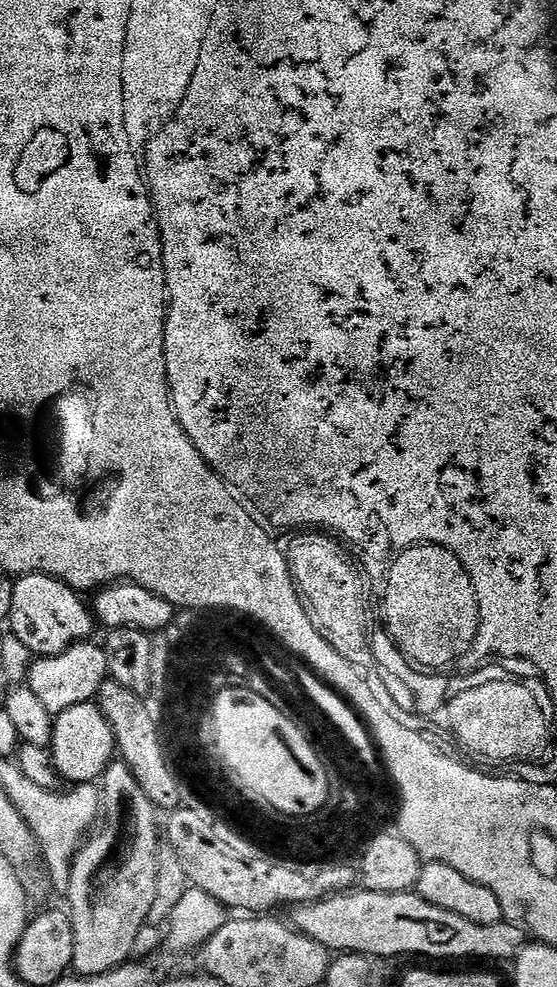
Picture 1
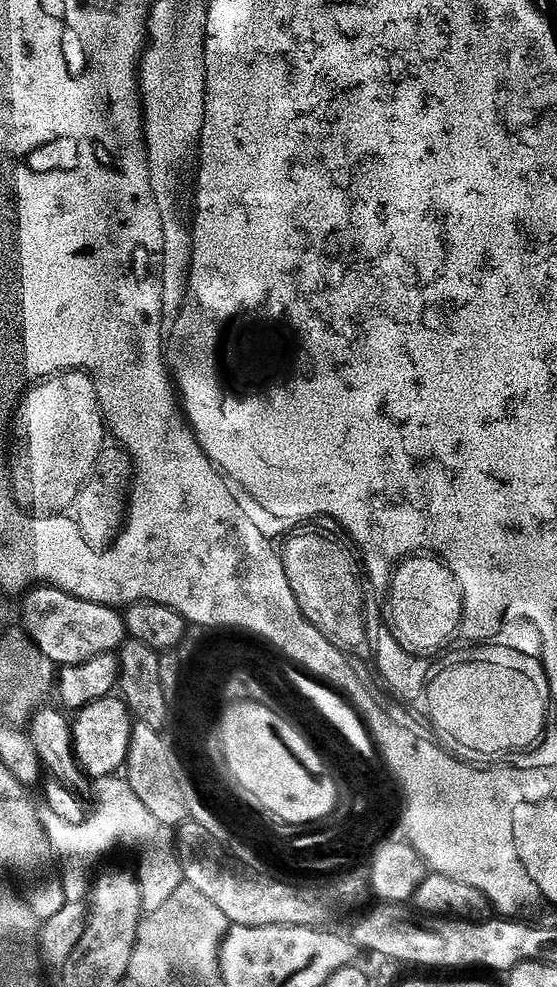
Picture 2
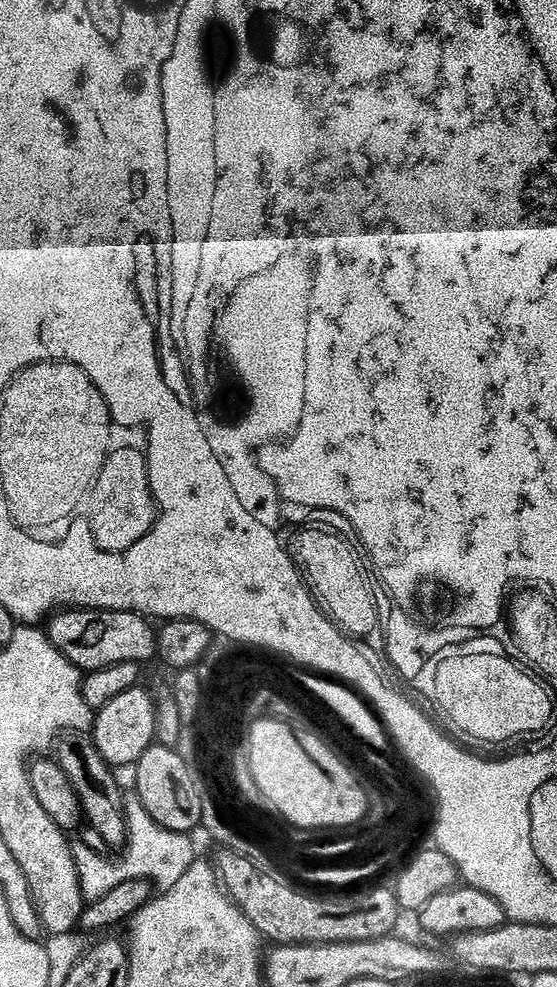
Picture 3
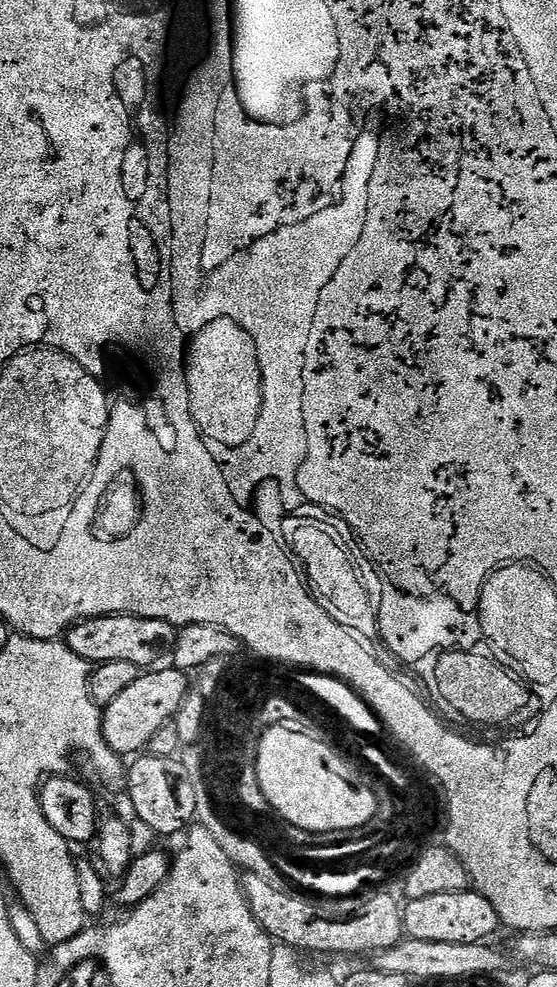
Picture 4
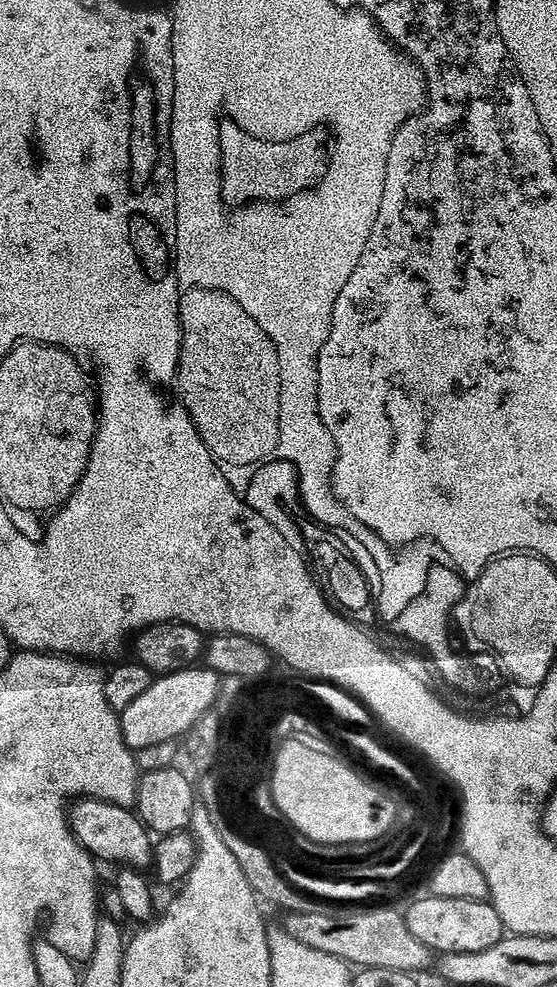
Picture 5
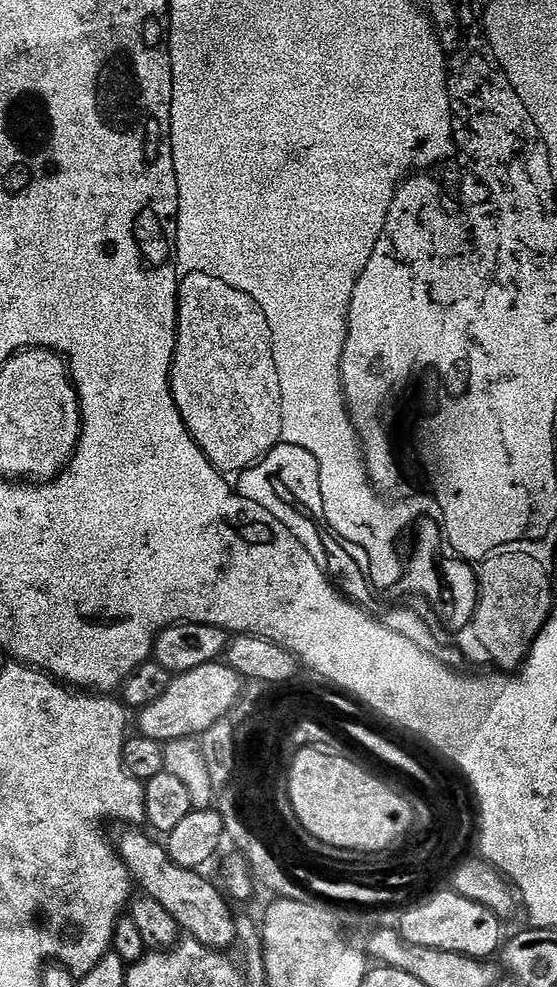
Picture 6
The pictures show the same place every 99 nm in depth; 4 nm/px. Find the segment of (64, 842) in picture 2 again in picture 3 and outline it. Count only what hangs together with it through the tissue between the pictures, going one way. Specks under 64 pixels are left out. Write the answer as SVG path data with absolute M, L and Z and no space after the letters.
M131 800L124 806L127 836L124 852L118 858L108 858L86 846L73 847L73 864L76 877L80 883L80 894L83 899L95 900L103 897L113 887L125 880L142 880L154 883L175 883L182 874L195 863L194 844L187 833L170 831L160 827L137 800Z

